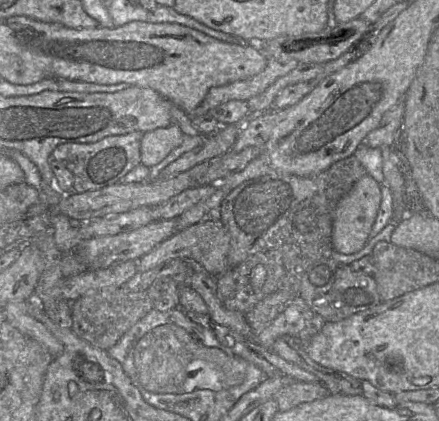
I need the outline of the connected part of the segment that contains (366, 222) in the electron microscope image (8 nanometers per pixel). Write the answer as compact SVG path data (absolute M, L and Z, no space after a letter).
M369 174L361 177L351 190L340 199L334 212L331 238L332 247L335 251L342 254L353 254L364 247L377 216L380 202L380 184Z

